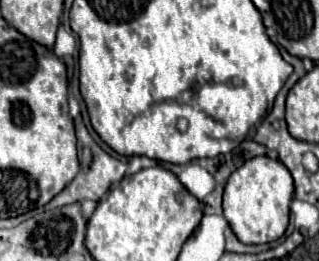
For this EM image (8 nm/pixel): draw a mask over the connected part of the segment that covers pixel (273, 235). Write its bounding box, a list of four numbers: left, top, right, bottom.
[223,157,293,243]

